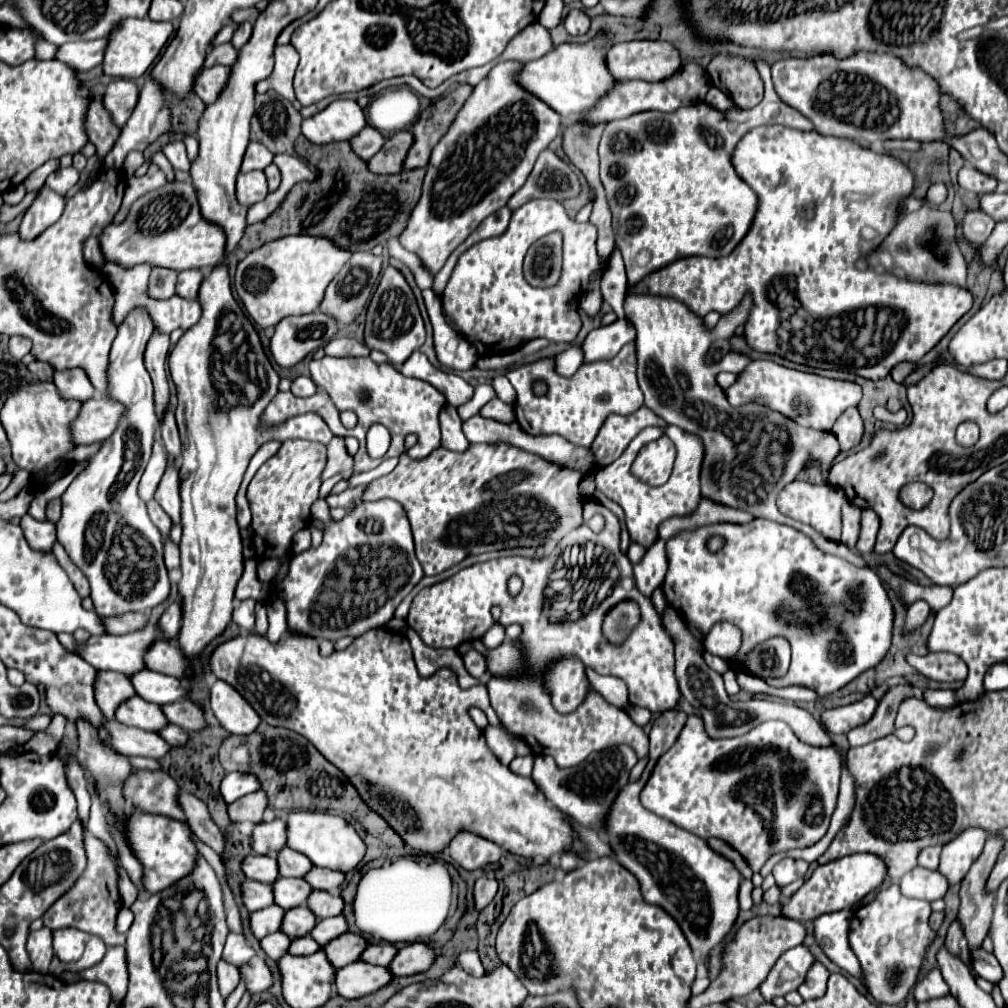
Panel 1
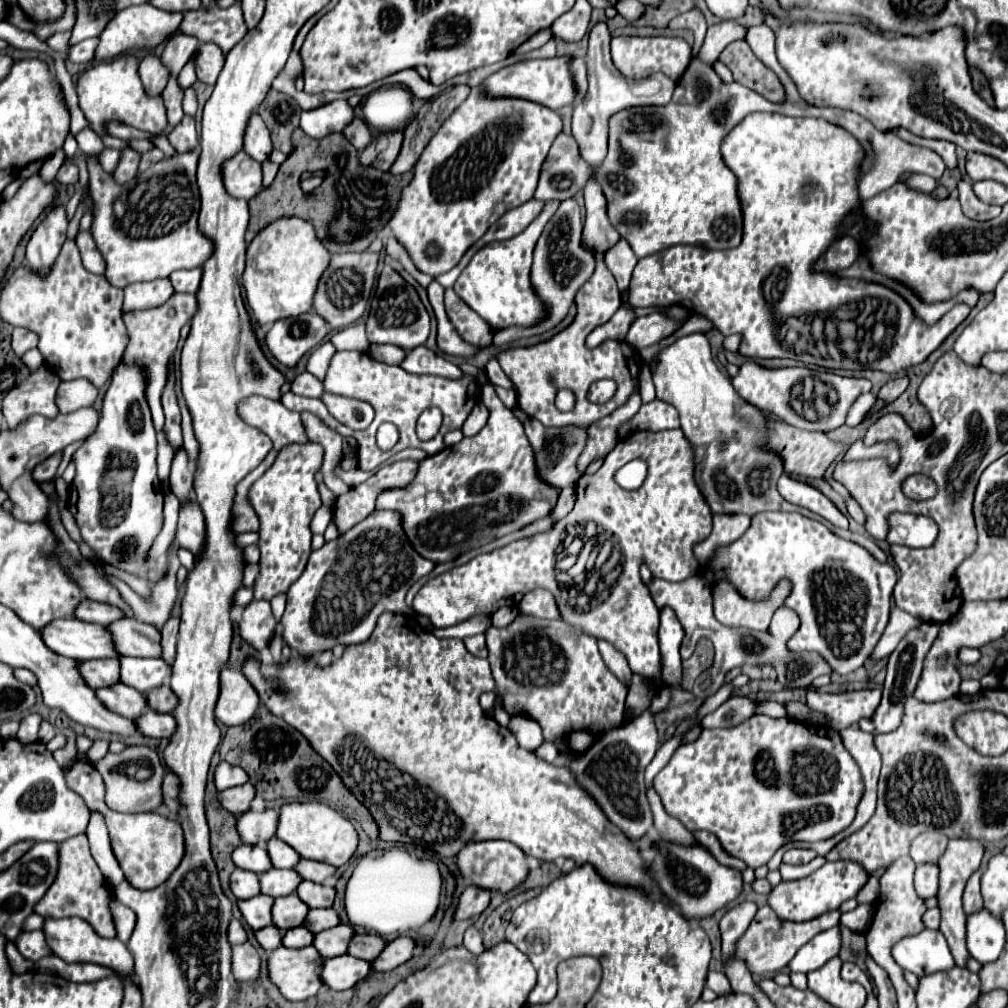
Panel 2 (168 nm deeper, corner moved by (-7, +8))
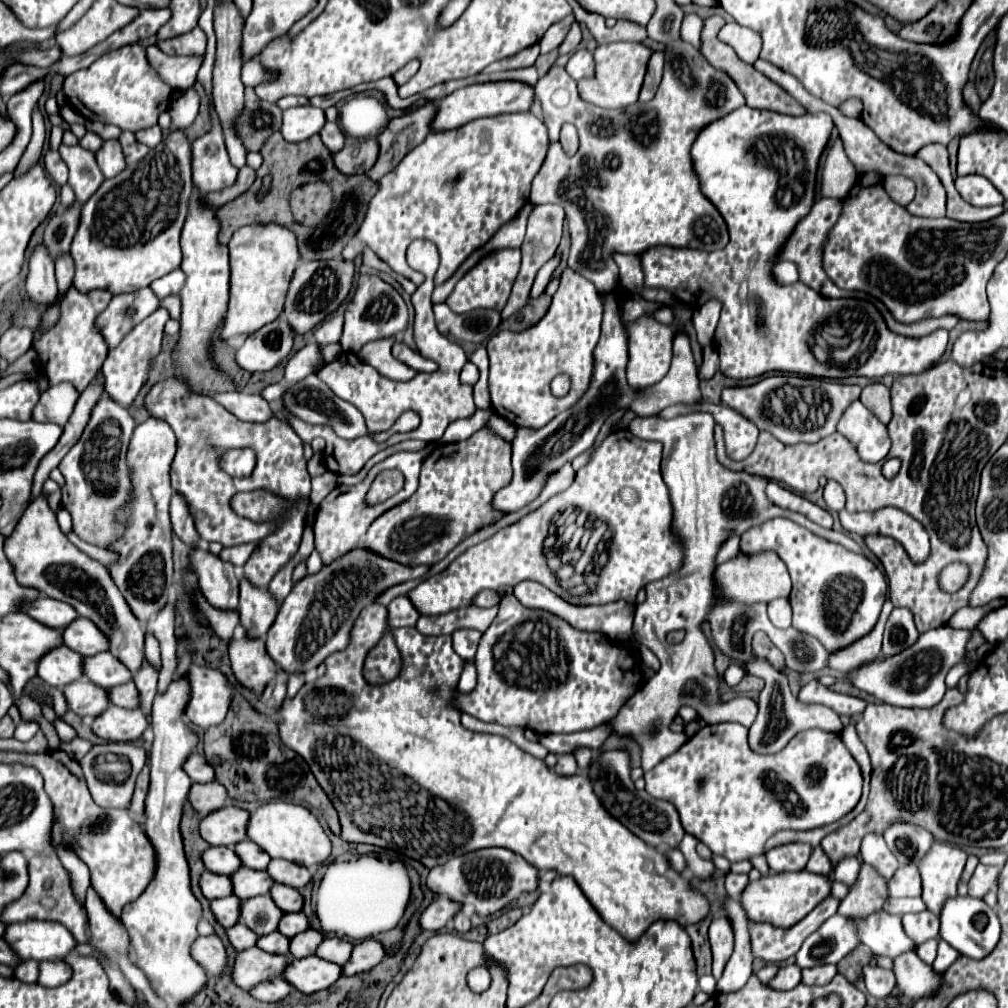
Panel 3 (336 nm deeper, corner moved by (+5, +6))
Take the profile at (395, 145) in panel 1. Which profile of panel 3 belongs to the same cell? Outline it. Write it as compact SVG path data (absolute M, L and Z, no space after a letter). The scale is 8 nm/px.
M365 139L357 141L353 145L345 145L339 153L333 153L333 161L337 169L345 175L355 175L355 173L367 173L379 155L379 141L377 139Z

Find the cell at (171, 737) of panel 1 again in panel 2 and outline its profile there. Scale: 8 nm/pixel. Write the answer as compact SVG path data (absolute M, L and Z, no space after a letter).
M147 709L133 723L137 723L143 737L163 739L163 737L171 737L175 731L175 719L169 713L157 713L153 709Z

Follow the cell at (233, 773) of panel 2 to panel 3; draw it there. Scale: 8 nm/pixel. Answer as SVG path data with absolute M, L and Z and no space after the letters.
M191 755L189 761L185 761L185 771L193 779L193 783L213 783L213 767L207 765L207 759L201 755Z

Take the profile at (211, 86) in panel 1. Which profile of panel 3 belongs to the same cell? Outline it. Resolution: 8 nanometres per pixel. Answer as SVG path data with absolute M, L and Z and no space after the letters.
M195 27L191 33L185 33L177 39L169 41L157 41L163 53L167 55L183 55L183 57L203 57L205 55L205 45L207 37L201 27Z

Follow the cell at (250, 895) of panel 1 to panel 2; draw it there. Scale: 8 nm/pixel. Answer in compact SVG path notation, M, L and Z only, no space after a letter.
M235 869L233 875L229 877L231 883L231 893L237 899L251 899L255 895L259 895L259 877L251 871L243 871L243 869Z

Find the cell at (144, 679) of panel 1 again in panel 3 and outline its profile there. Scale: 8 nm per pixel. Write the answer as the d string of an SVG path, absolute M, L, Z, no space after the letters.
M99 653L97 657L87 657L85 675L95 685L101 685L105 689L113 689L133 679L133 673L121 661L117 661L117 657L113 657L111 653Z

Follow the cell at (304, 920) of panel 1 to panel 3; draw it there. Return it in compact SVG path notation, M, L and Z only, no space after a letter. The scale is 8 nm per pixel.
M269 895L253 897L241 903L241 923L245 923L257 935L269 935L277 931L277 925L285 913L269 899Z

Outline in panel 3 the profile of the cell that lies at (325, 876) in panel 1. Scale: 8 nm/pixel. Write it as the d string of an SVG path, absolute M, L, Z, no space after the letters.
M273 859L269 863L269 867L267 867L267 873L277 883L283 883L283 885L289 885L289 887L295 887L295 889L305 887L313 877L307 867L291 863L291 861L285 861L285 859Z

